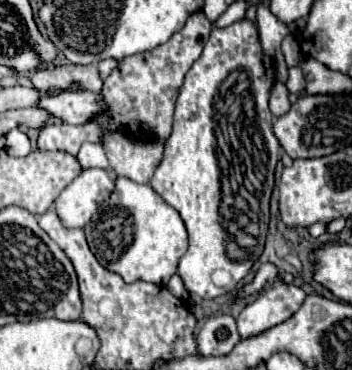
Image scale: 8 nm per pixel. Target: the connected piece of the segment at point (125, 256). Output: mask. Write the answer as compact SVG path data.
M116 177L114 193L102 203L98 215L84 227L88 245L104 269L118 273L126 283L148 281L166 285L188 249L188 235L180 213L166 205L150 187Z

